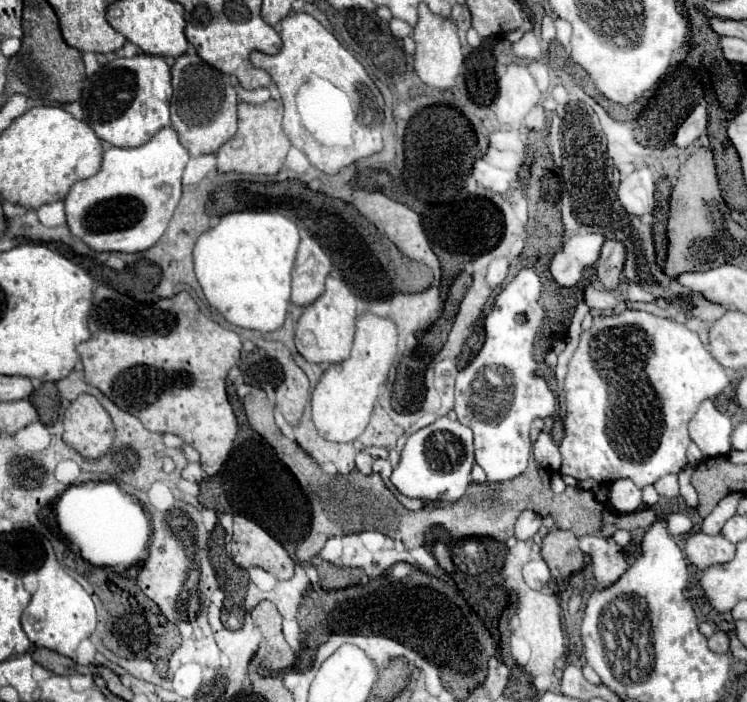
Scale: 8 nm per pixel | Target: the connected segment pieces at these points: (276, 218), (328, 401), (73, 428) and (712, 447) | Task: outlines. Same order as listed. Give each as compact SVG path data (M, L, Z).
M243 210L221 216L219 224L203 232L193 248L195 274L207 302L235 326L257 332L281 328L291 304L291 268L297 246L297 226L279 212Z
M365 312L357 316L355 328L351 356L331 364L311 394L313 422L317 432L329 442L353 442L365 430L379 396L379 386L387 380L389 368L397 356L397 326L393 320Z
M81 394L63 416L65 432L63 440L75 448L83 458L97 460L101 458L115 436L113 422L105 408L89 394Z
M705 400L697 414L689 422L689 434L691 440L699 446L705 458L711 456L727 456L729 436L731 436L731 420L729 416L721 414L711 400Z

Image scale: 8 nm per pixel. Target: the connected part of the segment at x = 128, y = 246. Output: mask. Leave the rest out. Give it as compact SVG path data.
M173 124L163 126L147 144L139 148L107 148L101 172L75 182L65 198L65 212L69 230L97 252L143 252L157 244L163 236L179 200L181 200L181 174L189 160L189 152L181 146Z

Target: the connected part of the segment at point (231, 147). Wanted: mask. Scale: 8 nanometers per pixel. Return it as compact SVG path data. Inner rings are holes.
M267 100L265 104L239 104L239 130L237 134L219 148L219 170L235 170L243 174L277 174L289 152L289 138L281 128L283 104L281 100ZM233 154L233 156L229 156Z

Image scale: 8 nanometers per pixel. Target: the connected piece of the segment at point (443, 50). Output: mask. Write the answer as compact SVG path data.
M419 6L419 22L413 28L413 40L417 44L415 72L419 74L419 78L431 88L439 88L439 90L451 88L463 66L463 54L461 54L455 22L451 18L439 18L437 14L431 14L427 6Z

